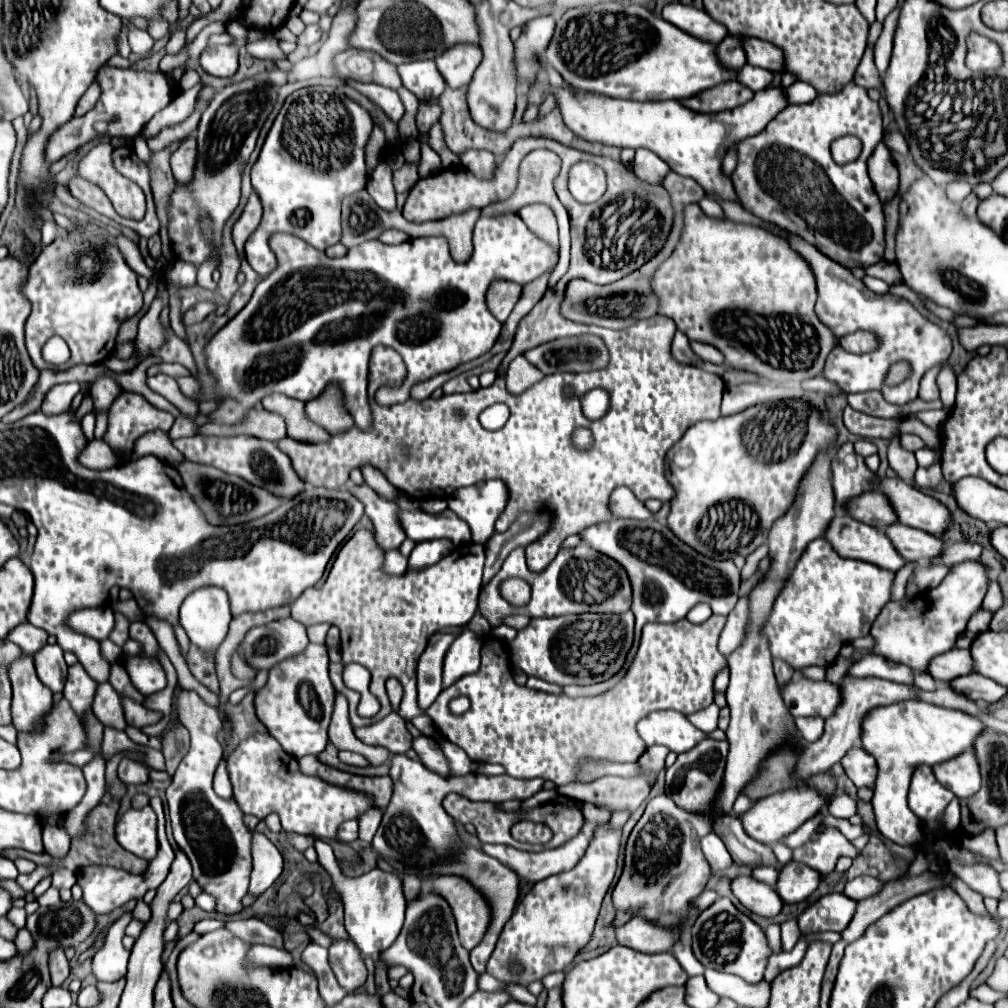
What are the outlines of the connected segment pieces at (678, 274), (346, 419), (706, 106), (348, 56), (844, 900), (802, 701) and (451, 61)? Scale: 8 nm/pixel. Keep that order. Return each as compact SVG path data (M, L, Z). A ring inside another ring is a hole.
M698 204L686 206L680 244L656 270L652 288L660 296L660 314L670 316L678 330L690 340L716 346L726 356L726 364L730 368L756 372L776 384L798 384L818 376L830 348L838 342L830 328L820 324L814 314L816 280L804 258L800 258L784 240L768 230L750 224L736 224L732 220L710 218Z
M330 384L316 399L306 403L309 419L328 430L329 434L342 434L354 426L352 416L344 412L342 394L336 384Z
M728 80L724 84L716 84L716 88L708 88L688 100L680 100L686 108L694 112L704 112L704 114L714 114L714 112L724 112L732 110L744 102L748 102L754 96L752 90L744 88L736 80Z
M350 48L340 56L336 56L334 64L342 76L358 82L374 82L392 90L398 90L402 86L396 64L390 64L376 52Z
M826 894L810 904L800 916L798 926L802 934L810 932L842 932L852 920L856 902L844 894Z
M794 678L780 688L782 700L794 718L822 716L830 718L840 704L840 686L830 682L814 682L808 678Z
M458 44L436 58L436 66L450 88L466 88L482 62L482 50L474 44Z

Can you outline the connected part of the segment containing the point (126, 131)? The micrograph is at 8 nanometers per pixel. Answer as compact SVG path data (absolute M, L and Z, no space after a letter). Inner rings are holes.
M104 64L104 68L98 70L96 74L96 82L100 84L100 98L96 102L96 106L84 114L82 118L72 118L68 124L64 124L62 128L58 128L46 146L46 158L50 162L60 160L62 156L66 156L68 152L72 152L74 148L90 142L94 138L94 134L98 136L126 136L126 138L134 138L142 132L142 128L150 122L150 118L166 108L174 94L170 88L170 82L166 80L164 72L148 72L148 70L132 70L132 68L114 68L110 64Z

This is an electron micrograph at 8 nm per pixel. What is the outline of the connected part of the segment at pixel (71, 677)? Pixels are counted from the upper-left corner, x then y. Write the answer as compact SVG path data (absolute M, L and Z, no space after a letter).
M76 662L74 666L68 668L68 680L66 680L66 686L64 686L64 698L74 706L74 710L78 712L80 718L92 706L96 686L98 684L86 674L86 670L84 670L84 666L80 662Z

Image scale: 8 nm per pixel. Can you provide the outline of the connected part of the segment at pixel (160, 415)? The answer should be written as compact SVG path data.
M120 392L108 410L108 430L104 442L114 452L132 452L134 442L152 430L168 432L174 416L154 408L146 398L132 392Z

